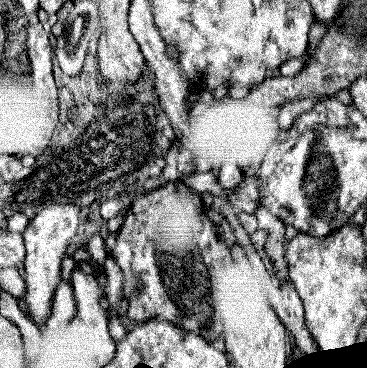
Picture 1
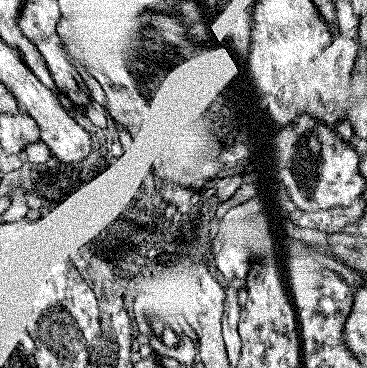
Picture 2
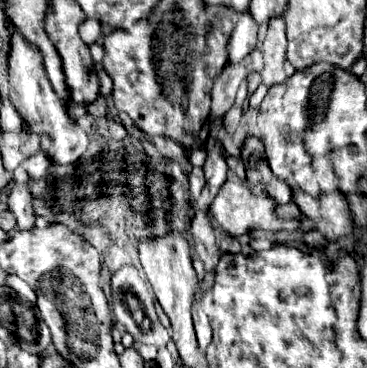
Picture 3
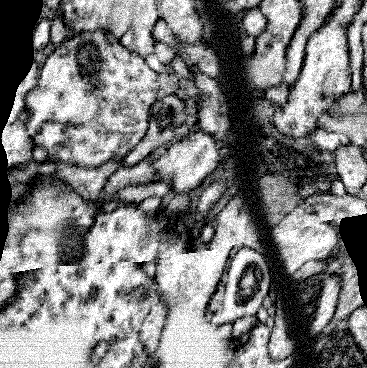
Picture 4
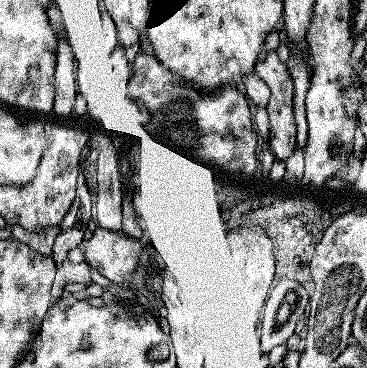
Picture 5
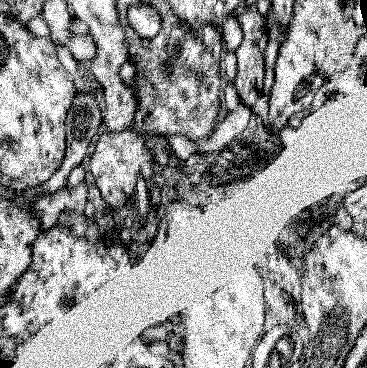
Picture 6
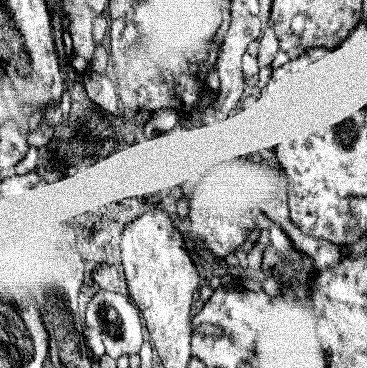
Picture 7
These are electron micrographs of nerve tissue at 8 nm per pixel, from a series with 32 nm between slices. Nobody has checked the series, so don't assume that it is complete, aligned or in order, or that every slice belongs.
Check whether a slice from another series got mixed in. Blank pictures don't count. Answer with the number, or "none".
none

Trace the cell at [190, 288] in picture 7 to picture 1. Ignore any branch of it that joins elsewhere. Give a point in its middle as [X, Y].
[119, 59]

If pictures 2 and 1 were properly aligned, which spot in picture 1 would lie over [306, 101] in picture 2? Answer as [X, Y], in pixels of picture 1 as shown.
[324, 248]

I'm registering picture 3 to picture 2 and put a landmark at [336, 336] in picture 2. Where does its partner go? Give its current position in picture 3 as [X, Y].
[353, 326]

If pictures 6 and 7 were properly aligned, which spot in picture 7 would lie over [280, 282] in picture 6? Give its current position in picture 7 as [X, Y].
[105, 252]

